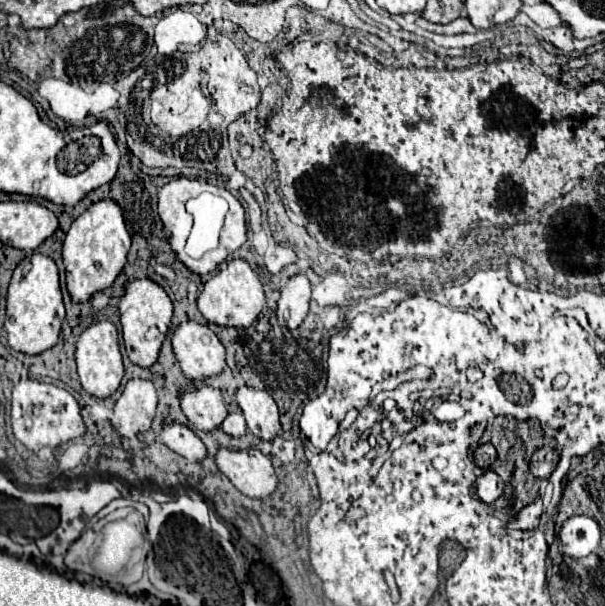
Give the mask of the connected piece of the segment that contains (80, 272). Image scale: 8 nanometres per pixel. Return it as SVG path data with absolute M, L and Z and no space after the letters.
M101 200L83 212L69 228L63 242L65 282L73 302L87 302L95 292L109 288L127 262L131 236L123 222L123 212L113 200Z

